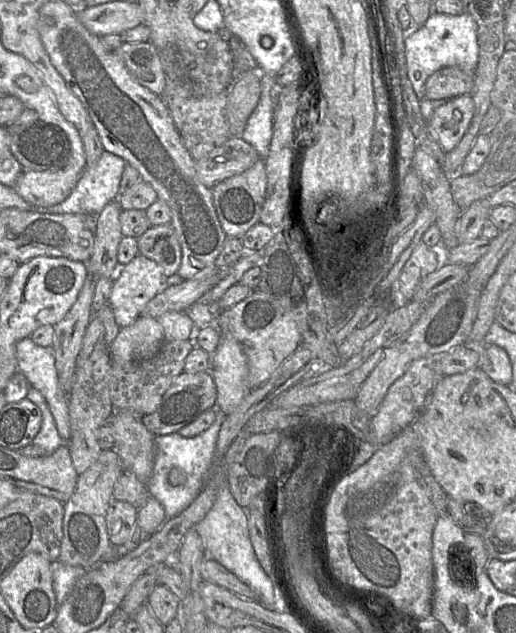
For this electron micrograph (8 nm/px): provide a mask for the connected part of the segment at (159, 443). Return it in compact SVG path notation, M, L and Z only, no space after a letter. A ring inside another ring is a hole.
M217 405L212 410L216 413L216 420L199 435L187 438L176 432L154 438L156 453L153 474L145 484L150 496L163 505L166 520L187 509L203 490L205 475L213 464L219 430L225 417Z

